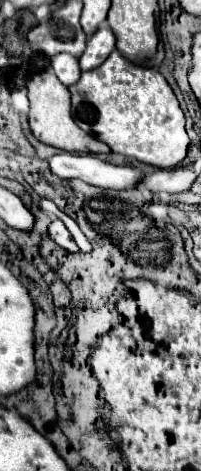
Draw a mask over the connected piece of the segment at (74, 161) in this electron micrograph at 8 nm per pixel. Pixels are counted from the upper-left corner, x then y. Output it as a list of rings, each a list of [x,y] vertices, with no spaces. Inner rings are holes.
[[[60,153],[50,157],[48,163],[50,171],[60,179],[82,179],[104,189],[130,189],[136,187],[142,177],[134,167],[118,167],[98,159],[96,155]]]

